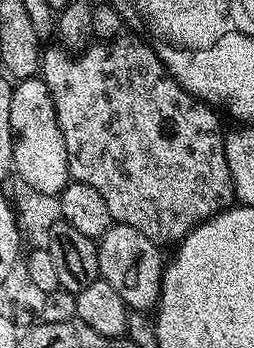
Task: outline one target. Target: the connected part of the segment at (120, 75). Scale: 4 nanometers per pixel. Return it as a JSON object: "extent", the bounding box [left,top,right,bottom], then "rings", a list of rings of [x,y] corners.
{"extent":[42,36,233,244],"rings":[[[119,36],[112,41],[97,41],[89,45],[88,49],[77,57],[80,58],[77,62],[71,57],[75,58],[63,45],[57,44],[49,50],[47,47],[42,54],[42,77],[52,93],[58,124],[62,128],[71,181],[90,184],[90,188],[98,188],[99,194],[106,199],[106,205],[110,208],[113,223],[121,222],[130,228],[138,228],[142,236],[150,236],[150,240],[158,244],[165,244],[164,242],[180,244],[194,227],[201,226],[206,219],[220,214],[233,205],[232,177],[230,168],[226,164],[226,148],[224,147],[226,130],[225,127],[220,127],[221,115],[202,99],[186,92],[182,84],[178,84],[178,80],[172,78],[170,70],[164,66],[164,58],[161,55],[156,55],[140,38]]]}

